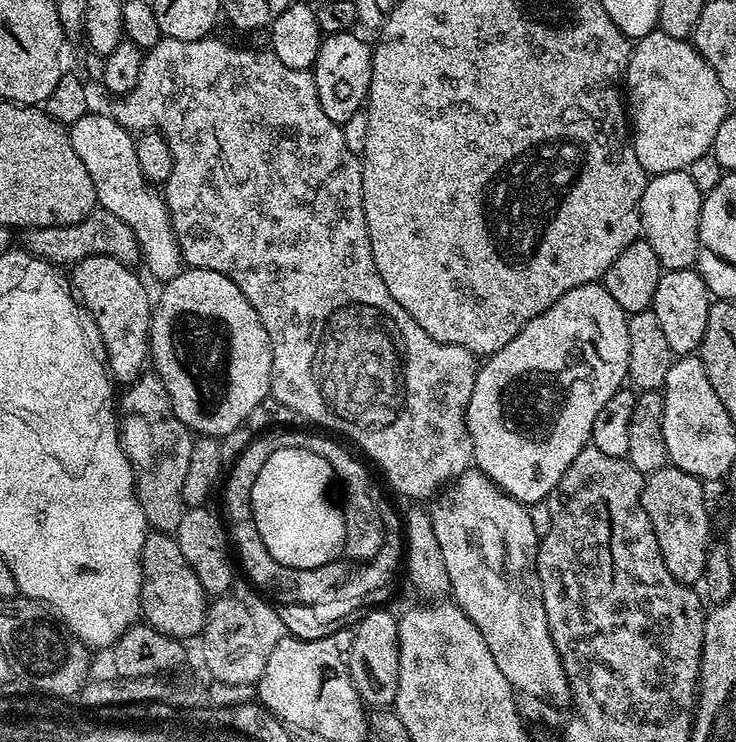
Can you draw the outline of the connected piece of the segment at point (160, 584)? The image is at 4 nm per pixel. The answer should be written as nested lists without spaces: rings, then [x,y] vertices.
[[[149,531],[142,546],[140,565],[140,611],[143,623],[181,642],[187,641],[187,636],[199,637],[204,631],[210,600],[202,582],[198,582],[198,574],[194,574],[186,558],[182,558],[182,550],[178,550],[175,539],[167,532]]]

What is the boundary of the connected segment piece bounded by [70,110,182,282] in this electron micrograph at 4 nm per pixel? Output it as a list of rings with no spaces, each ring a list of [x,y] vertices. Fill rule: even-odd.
[[[90,110],[78,122],[70,125],[70,135],[74,154],[82,158],[82,166],[90,170],[90,178],[94,178],[96,187],[96,203],[101,208],[105,208],[114,218],[122,218],[134,230],[134,238],[138,238],[140,243],[140,254],[143,267],[148,267],[148,272],[159,282],[167,282],[180,273],[182,261],[180,258],[180,247],[176,241],[176,235],[172,229],[172,221],[168,219],[168,201],[162,195],[161,189],[157,185],[148,183],[142,174],[142,169],[138,166],[138,154],[136,153],[136,142],[133,133],[123,128],[110,114],[104,116],[96,110]]]

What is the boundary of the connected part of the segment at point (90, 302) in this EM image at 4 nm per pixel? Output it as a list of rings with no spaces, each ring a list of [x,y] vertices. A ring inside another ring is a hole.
[[[105,256],[82,258],[71,272],[71,287],[79,303],[98,326],[98,334],[104,342],[103,355],[113,381],[120,386],[133,384],[145,371],[150,360],[148,331],[152,325],[154,304],[150,296],[148,300],[143,282],[132,273],[135,271],[129,265]]]

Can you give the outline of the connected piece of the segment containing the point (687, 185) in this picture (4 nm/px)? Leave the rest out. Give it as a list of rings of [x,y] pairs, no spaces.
[[[685,170],[652,176],[640,190],[640,231],[658,254],[661,269],[690,268],[700,249],[700,215],[704,196]]]

